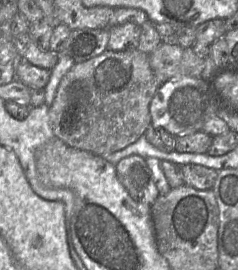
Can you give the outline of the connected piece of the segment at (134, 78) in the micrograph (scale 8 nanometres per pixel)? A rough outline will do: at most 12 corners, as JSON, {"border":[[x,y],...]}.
{"border":[[112,51],[62,77],[49,121],[96,155],[135,143],[160,87],[148,54]]}

